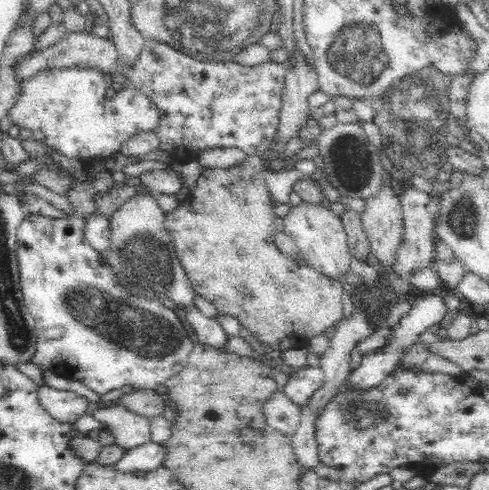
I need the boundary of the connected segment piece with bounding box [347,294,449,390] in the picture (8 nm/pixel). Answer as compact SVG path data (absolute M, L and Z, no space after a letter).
M434 294L411 300L411 305L410 312L402 316L402 320L394 328L388 326L389 334L381 348L364 355L360 366L349 374L347 381L353 388L364 390L364 388L370 388L370 386L382 382L390 372L394 372L394 369L401 367L401 358L408 348L419 343L418 336L423 332L437 329L442 321L447 320L446 316L449 315L444 300L440 296L434 296Z

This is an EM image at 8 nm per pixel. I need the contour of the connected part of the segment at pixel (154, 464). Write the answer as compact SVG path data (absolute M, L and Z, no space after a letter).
M154 441L136 446L130 450L125 450L122 458L112 465L116 471L125 472L142 472L154 470L164 464L164 447Z

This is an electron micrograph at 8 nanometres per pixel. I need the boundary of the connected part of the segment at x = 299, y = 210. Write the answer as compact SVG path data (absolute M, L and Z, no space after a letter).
M302 204L293 206L283 218L282 231L286 233L298 247L298 254L310 267L318 273L337 280L343 284L344 274L351 266L348 239L340 215L333 213L328 207L315 204Z

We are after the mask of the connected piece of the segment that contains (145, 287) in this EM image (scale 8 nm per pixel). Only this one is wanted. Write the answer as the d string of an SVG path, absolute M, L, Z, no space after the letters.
M138 193L129 198L122 206L119 206L108 216L108 250L100 252L102 261L113 271L116 280L122 285L122 288L132 296L140 296L146 300L159 300L161 304L164 300L172 300L174 304L180 306L195 306L196 292L188 274L184 271L180 259L175 254L175 246L170 238L170 233L165 225L165 212L160 208L151 193Z

